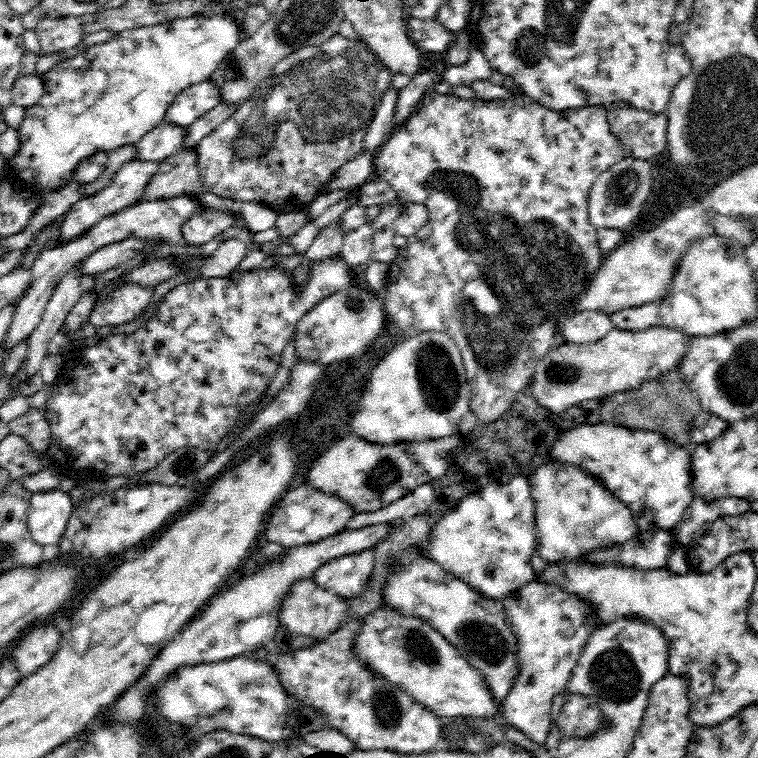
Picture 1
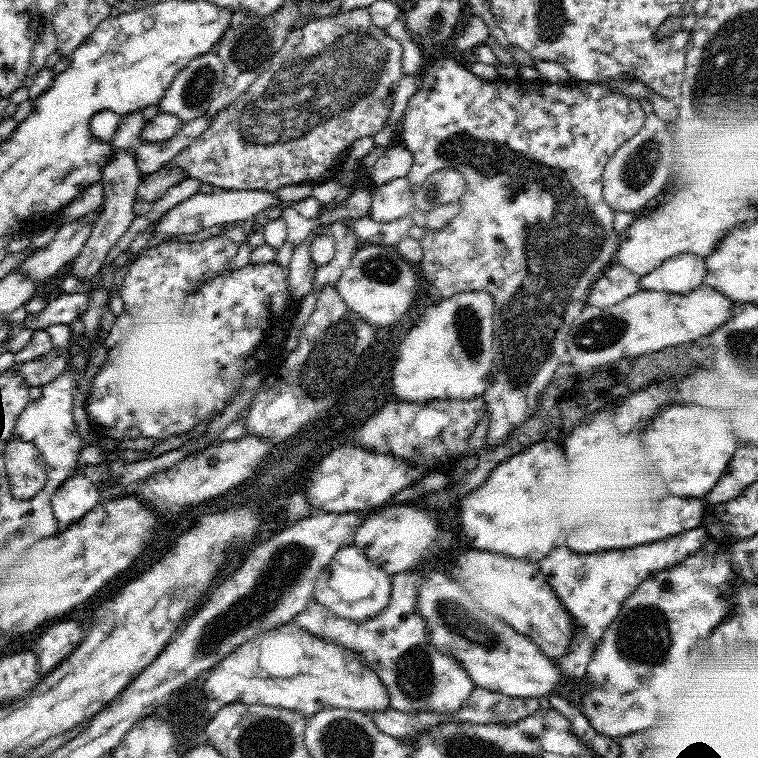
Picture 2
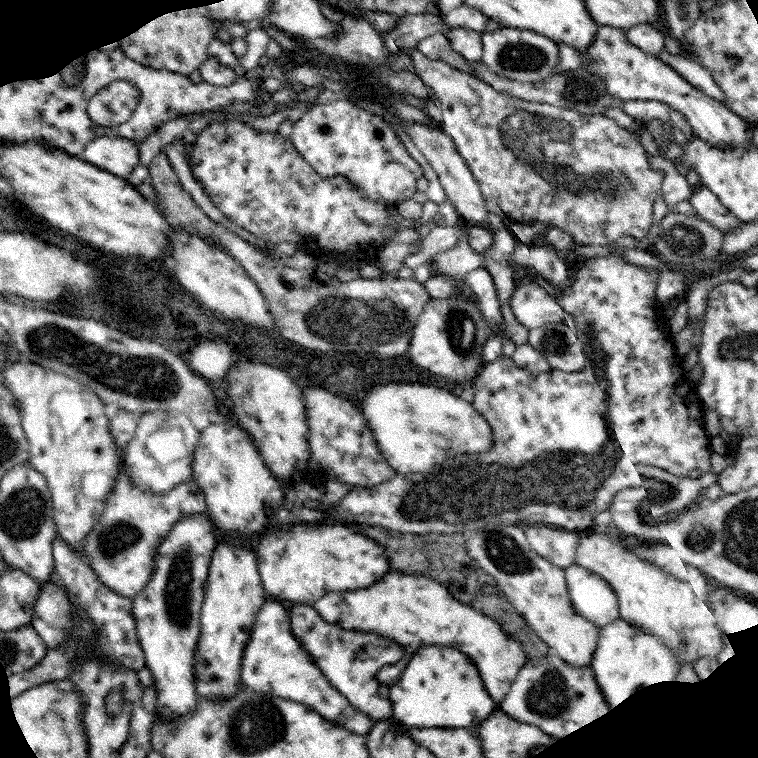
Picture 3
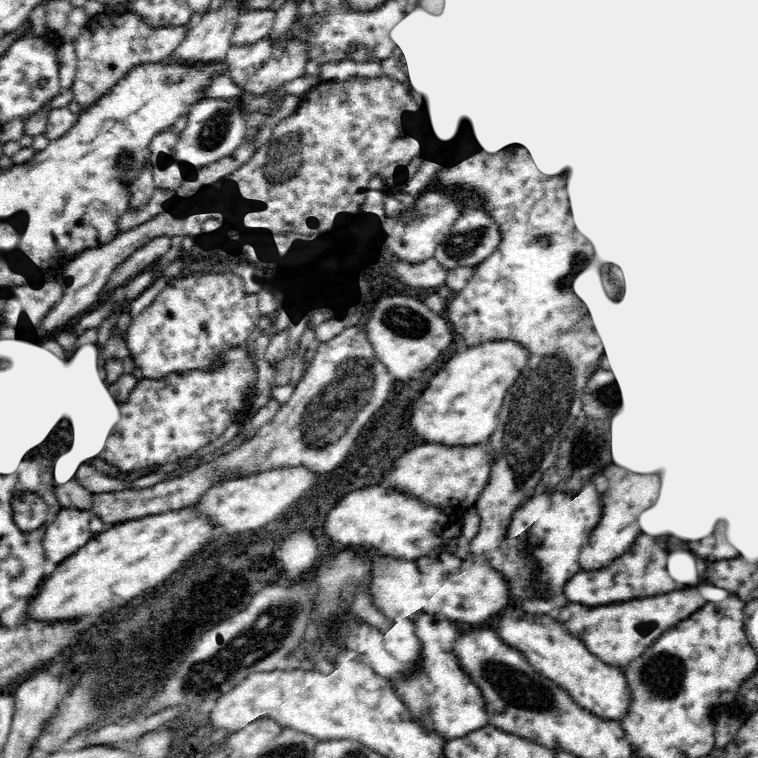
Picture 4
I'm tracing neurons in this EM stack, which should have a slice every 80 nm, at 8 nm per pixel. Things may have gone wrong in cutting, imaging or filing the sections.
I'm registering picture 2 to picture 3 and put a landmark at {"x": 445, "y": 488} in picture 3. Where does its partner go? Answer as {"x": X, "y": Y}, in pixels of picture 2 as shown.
{"x": 518, "y": 353}

